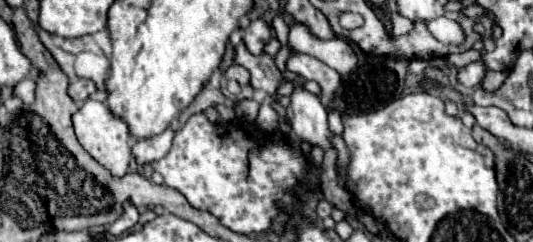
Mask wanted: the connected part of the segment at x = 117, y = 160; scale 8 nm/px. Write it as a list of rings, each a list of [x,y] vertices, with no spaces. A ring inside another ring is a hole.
[[[86,99],[82,103],[82,107],[72,115],[74,121],[74,131],[76,137],[80,141],[80,145],[102,165],[106,167],[114,177],[124,177],[128,173],[128,165],[130,165],[130,135],[128,135],[128,127],[122,119],[114,117],[108,107],[100,101],[92,101]]]

